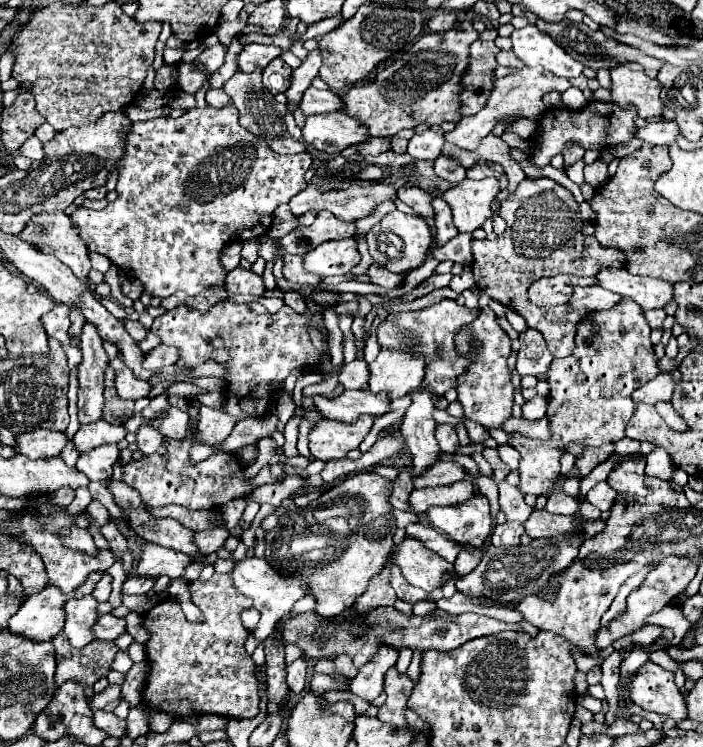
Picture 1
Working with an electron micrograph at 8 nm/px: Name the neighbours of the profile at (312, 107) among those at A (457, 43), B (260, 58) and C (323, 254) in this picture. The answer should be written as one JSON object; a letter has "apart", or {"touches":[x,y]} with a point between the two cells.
{"A":{"touches":[341,102]},"B":"apart","C":"apart"}

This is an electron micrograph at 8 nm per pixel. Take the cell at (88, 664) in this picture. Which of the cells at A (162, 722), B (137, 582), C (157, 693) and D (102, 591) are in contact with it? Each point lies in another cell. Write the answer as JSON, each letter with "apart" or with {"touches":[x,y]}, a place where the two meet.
{"A":"apart","B":"apart","C":"apart","D":"apart"}

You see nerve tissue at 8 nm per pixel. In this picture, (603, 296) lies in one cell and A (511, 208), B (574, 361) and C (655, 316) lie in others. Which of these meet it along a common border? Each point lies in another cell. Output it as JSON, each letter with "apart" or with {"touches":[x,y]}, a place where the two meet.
{"A":{"touches":[575,309]},"B":{"touches":[606,308]},"C":"apart"}

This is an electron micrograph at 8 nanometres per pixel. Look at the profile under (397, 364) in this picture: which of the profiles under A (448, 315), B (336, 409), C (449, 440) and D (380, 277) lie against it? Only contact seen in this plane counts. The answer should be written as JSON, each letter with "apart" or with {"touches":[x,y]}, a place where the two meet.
{"A":{"touches":[413,356]},"B":{"touches":[380,392]},"C":"apart","D":"apart"}

